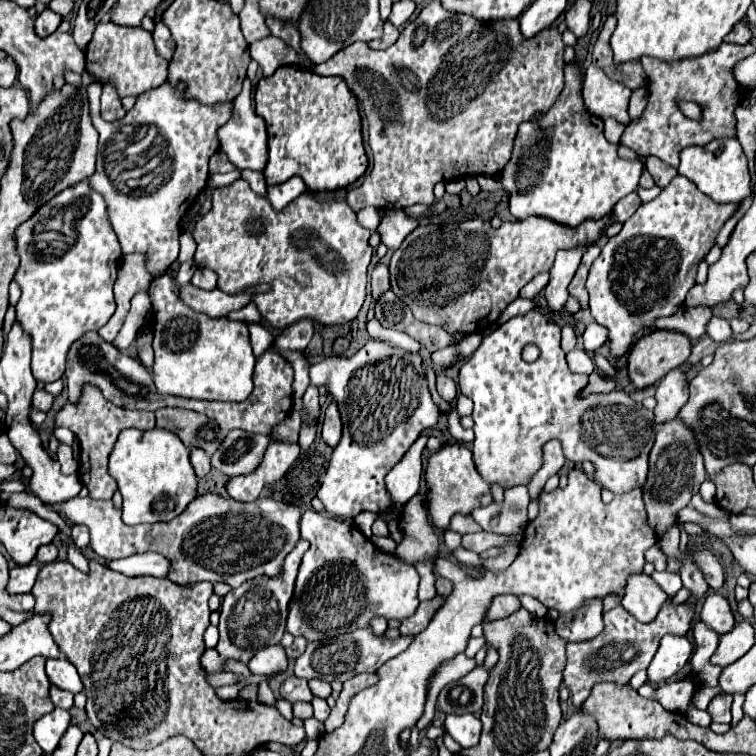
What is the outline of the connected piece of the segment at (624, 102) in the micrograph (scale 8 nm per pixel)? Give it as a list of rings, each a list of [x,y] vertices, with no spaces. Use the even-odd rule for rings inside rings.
[[[588,66],[582,96],[590,114],[598,114],[602,118],[616,118],[618,122],[628,124],[630,94],[632,94],[630,88],[614,80],[608,80],[600,68]]]

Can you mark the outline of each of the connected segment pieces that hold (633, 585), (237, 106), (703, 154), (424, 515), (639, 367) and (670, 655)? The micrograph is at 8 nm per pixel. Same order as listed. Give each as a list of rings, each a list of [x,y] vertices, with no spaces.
[[[632,574],[626,584],[622,608],[630,612],[638,622],[652,622],[666,600],[666,592],[650,576]]]
[[[245,78],[242,86],[242,92],[232,100],[232,116],[228,120],[228,124],[224,124],[216,134],[220,140],[220,150],[228,156],[228,160],[238,168],[250,168],[250,170],[262,170],[266,164],[266,154],[268,154],[268,146],[266,146],[266,126],[264,120],[254,112],[252,108],[252,92],[253,86],[248,78]]]
[[[720,138],[720,140],[712,140],[706,146],[686,148],[680,154],[678,172],[688,180],[692,180],[714,202],[740,202],[752,196],[748,160],[736,138]]]
[[[426,488],[412,498],[412,506],[404,506],[400,528],[402,542],[396,548],[398,560],[414,564],[418,560],[424,560],[426,556],[438,554],[438,536],[434,534],[434,528],[428,520]]]
[[[652,330],[638,338],[628,354],[628,374],[636,388],[652,386],[670,370],[684,364],[692,342],[682,332]]]
[[[672,634],[664,636],[664,640],[660,640],[660,648],[652,664],[648,666],[648,682],[654,686],[664,684],[686,666],[690,656],[692,644],[688,642],[686,636],[672,636]]]

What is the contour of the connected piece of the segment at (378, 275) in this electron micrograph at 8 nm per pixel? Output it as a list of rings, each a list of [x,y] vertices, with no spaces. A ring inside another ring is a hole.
[[[378,264],[374,268],[370,286],[372,286],[372,300],[380,298],[386,290],[390,290],[390,278],[388,278],[388,266],[386,264]]]

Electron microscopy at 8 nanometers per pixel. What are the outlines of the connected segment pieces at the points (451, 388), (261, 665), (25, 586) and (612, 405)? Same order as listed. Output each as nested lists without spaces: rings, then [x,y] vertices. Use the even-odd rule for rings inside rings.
[[[440,374],[440,376],[436,378],[436,390],[438,390],[438,394],[440,394],[444,400],[448,400],[448,402],[452,402],[452,400],[456,398],[456,394],[458,394],[454,380],[448,378],[448,376],[444,376],[444,374]]]
[[[280,644],[262,648],[248,662],[248,668],[250,668],[252,674],[264,674],[264,676],[282,674],[282,672],[286,672],[286,666],[288,666],[288,658],[286,658],[286,652]]]
[[[36,562],[28,564],[28,566],[16,566],[10,570],[10,582],[8,582],[8,592],[10,594],[22,594],[22,592],[30,592],[34,586],[34,580],[38,576],[40,566]]]
[[[532,310],[532,312],[524,314],[524,316],[510,318],[508,322],[504,322],[502,326],[498,326],[490,336],[482,338],[478,350],[466,360],[466,364],[462,364],[462,368],[460,368],[460,372],[458,372],[458,390],[460,390],[460,394],[468,396],[468,398],[474,402],[472,418],[474,418],[474,434],[476,434],[476,438],[474,438],[474,442],[472,442],[472,454],[474,454],[474,462],[476,462],[476,468],[478,468],[480,476],[482,476],[486,482],[490,482],[490,484],[500,484],[504,490],[508,490],[508,488],[512,488],[512,486],[520,486],[520,484],[526,486],[526,484],[530,482],[530,478],[534,476],[534,468],[540,466],[542,446],[544,446],[548,440],[558,438],[558,440],[562,442],[564,456],[566,456],[568,460],[572,460],[572,462],[576,462],[576,464],[584,462],[584,460],[590,460],[590,462],[596,466],[594,480],[600,482],[602,488],[606,488],[606,490],[610,490],[610,492],[614,492],[614,494],[624,494],[624,492],[628,492],[628,490],[632,490],[632,488],[636,488],[636,486],[642,488],[642,484],[644,484],[644,480],[646,480],[646,470],[648,470],[648,454],[650,454],[650,448],[652,448],[654,436],[656,436],[656,430],[652,430],[652,426],[654,426],[654,412],[648,410],[648,408],[644,408],[642,404],[634,402],[628,394],[624,394],[624,392],[620,392],[620,390],[612,390],[610,394],[590,394],[590,396],[586,396],[586,398],[580,398],[578,392],[586,386],[586,382],[588,382],[588,376],[586,376],[586,374],[572,374],[572,372],[568,370],[564,352],[562,352],[562,348],[560,348],[560,328],[558,328],[556,324],[552,324],[546,316],[542,316],[540,312],[536,312],[536,310]],[[528,342],[530,342],[530,344],[536,344],[538,350],[540,350],[540,356],[538,356],[536,362],[524,362],[522,356],[520,356],[522,348],[524,348]]]

